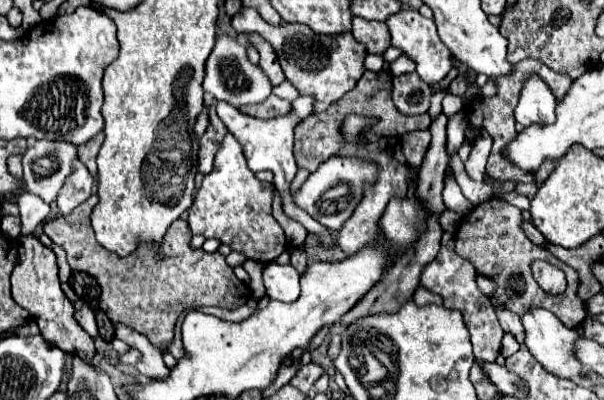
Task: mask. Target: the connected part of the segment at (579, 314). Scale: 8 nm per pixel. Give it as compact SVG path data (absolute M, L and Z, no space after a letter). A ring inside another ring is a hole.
M491 198L483 204L475 206L471 210L471 214L461 218L457 234L455 234L455 252L459 252L463 258L467 258L481 276L487 276L495 282L495 292L491 296L491 302L495 306L505 306L507 310L511 310L517 316L523 316L531 308L545 308L545 310L551 310L565 326L569 326L569 328L581 326L587 316L587 306L577 296L579 274L573 268L569 268L567 264L559 262L551 252L543 250L541 246L535 246L523 234L519 222L523 222L519 208L507 204L499 198ZM539 258L553 262L555 266L563 266L563 272L567 274L567 280L569 280L565 294L549 296L547 292L543 292L539 288L539 284L535 282L535 278L531 274L531 262L539 260Z

